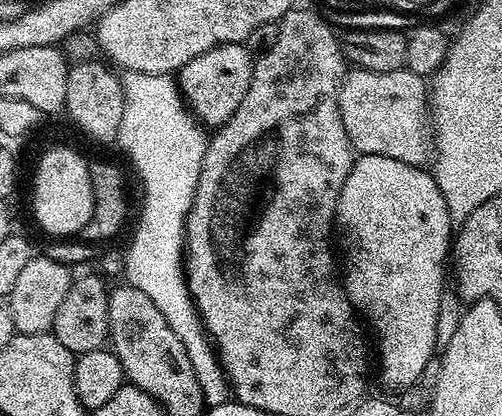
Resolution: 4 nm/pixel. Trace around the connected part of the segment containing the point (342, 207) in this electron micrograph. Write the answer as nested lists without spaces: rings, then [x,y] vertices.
[[[365,153],[356,156],[351,162],[351,170],[345,179],[345,187],[341,187],[339,202],[335,208],[335,225],[343,232],[343,241],[347,244],[347,266],[342,266],[341,280],[343,288],[347,291],[347,297],[360,318],[367,317],[366,324],[375,328],[375,337],[379,340],[379,373],[389,388],[402,391],[413,383],[417,383],[418,377],[425,369],[431,358],[436,356],[435,340],[437,339],[438,307],[445,292],[443,286],[443,272],[449,269],[449,254],[453,249],[453,222],[449,219],[449,211],[445,207],[445,195],[437,187],[434,176],[426,168],[401,163],[401,159],[389,159],[385,155],[373,155]]]

